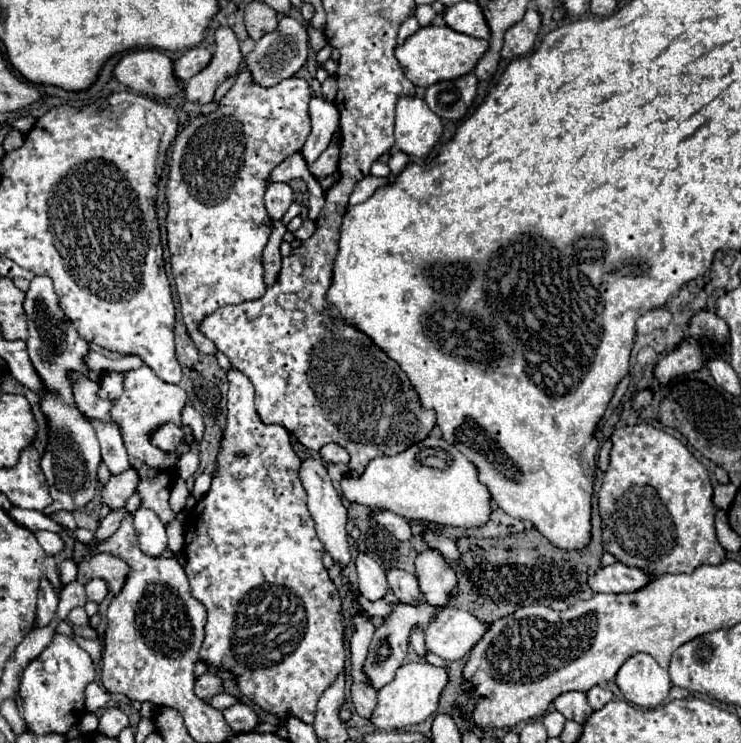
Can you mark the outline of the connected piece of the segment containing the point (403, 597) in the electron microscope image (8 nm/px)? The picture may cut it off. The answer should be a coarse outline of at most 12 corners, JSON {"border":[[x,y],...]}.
{"border":[[399,568],[387,570],[389,590],[401,600],[415,604],[417,578]]}

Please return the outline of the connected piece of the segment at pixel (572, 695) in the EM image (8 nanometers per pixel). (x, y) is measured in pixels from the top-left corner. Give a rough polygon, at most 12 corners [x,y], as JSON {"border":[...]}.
{"border":[[565,692],[553,706],[583,724],[593,708],[583,692]]}

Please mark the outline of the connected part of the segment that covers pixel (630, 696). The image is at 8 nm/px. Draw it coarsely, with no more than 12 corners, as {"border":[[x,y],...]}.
{"border":[[649,654],[631,656],[615,682],[627,702],[659,706],[671,688]]}

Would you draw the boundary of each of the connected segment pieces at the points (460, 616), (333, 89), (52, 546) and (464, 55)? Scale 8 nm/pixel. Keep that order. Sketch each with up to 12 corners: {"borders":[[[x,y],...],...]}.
{"borders":[[[445,606],[425,632],[425,648],[463,658],[489,626]],[[331,76],[321,84],[321,98],[333,102],[337,80]],[[37,532],[37,540],[49,556],[65,548],[55,532]],[[425,26],[397,46],[417,86],[461,78],[489,48],[449,26]]]}

